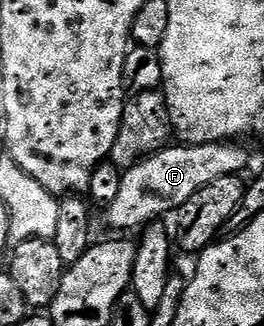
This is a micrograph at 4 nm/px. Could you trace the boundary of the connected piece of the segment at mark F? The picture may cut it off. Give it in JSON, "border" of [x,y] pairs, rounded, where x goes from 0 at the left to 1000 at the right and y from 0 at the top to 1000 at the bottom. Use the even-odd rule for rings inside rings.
{"border":[[[890,429],[761,445],[640,442],[580,482],[557,482],[508,512],[466,521],[462,577],[432,607],[432,623],[402,635],[409,690],[424,702],[542,706],[549,690],[617,669],[617,653],[663,656],[689,623],[705,623],[705,610],[750,598],[750,586],[811,561],[811,549],[920,534],[936,506],[939,469]]]}

